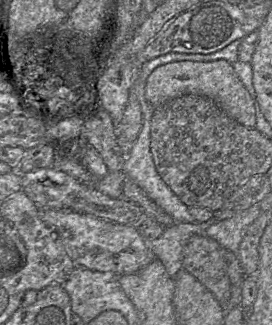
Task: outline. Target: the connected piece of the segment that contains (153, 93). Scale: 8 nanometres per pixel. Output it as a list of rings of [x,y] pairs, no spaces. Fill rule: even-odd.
[[[226,60],[209,62],[172,62],[154,69],[146,81],[145,96],[155,108],[186,94],[196,94],[211,98],[232,119],[247,128],[254,128],[256,114],[251,95]]]

